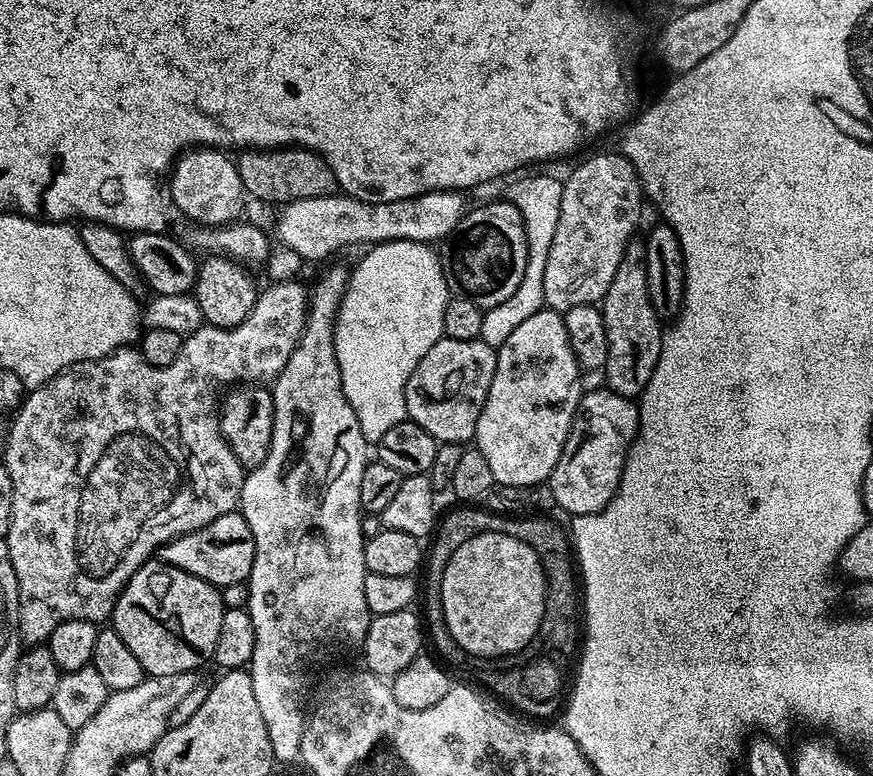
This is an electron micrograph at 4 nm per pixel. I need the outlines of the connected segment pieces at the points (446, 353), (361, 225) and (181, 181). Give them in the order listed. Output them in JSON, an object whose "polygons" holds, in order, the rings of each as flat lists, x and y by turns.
{"polygons":[[[441,338,418,362,414,374,406,382,407,419,430,433,438,442,464,444,476,435,478,414,486,402,490,382,496,369,497,349,482,339,449,340]],[[447,188,377,204,367,204,347,194,302,198,279,209,274,221,274,233,283,247,298,254,304,262,327,261,331,252,348,248,351,244,375,246,385,244,388,240,413,240,431,245,444,241,458,226,466,211,464,196,463,191]],[[196,146,185,151,171,169,170,185,174,202,182,214,195,224,222,227,239,221,245,211,246,193,236,169,236,161,227,151,219,148]]]}

